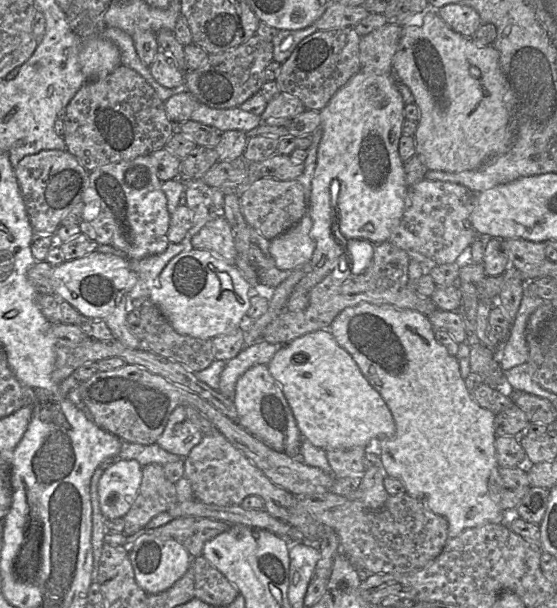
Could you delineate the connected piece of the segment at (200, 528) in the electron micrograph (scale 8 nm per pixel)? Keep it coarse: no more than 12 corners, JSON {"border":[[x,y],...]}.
{"border":[[179,517],[161,527],[127,536],[126,547],[142,535],[176,540],[194,558],[207,541],[234,524]]}

